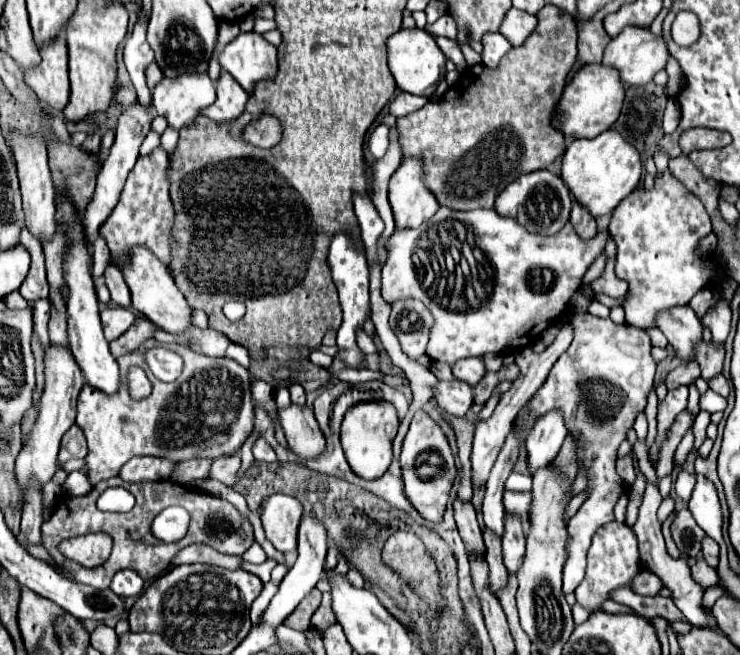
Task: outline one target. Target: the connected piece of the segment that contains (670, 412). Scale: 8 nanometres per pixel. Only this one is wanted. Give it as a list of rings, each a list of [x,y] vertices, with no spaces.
[[[688,386],[668,390],[666,398],[658,404],[658,434],[656,434],[656,440],[654,440],[654,444],[650,448],[650,460],[652,460],[654,466],[658,464],[658,450],[666,442],[670,426],[674,424],[676,416],[682,410],[686,410],[686,406],[688,406]]]

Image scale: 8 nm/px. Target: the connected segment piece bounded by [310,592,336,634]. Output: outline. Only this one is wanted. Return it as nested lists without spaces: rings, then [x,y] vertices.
[[[324,592],[322,594],[322,604],[318,606],[318,612],[312,616],[312,626],[310,628],[316,628],[316,632],[324,632],[324,628],[328,628],[330,624],[336,622],[336,614],[332,610],[332,596],[330,592]]]

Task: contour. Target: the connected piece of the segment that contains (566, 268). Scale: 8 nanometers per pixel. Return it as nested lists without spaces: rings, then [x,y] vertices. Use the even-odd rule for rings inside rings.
[[[442,206],[420,228],[398,228],[392,234],[388,242],[388,260],[382,268],[382,298],[388,304],[390,298],[414,298],[424,302],[424,306],[432,312],[436,322],[432,326],[426,350],[432,362],[446,362],[452,366],[456,360],[466,356],[482,356],[486,352],[514,352],[522,348],[524,336],[536,338],[560,318],[574,290],[580,286],[582,276],[602,254],[608,238],[608,232],[598,232],[592,240],[580,240],[570,222],[556,236],[536,236],[526,228],[520,228],[520,224],[514,220],[500,216],[494,208],[458,212]],[[420,236],[428,236],[428,292],[420,288],[420,280],[416,280],[416,264],[412,264]]]

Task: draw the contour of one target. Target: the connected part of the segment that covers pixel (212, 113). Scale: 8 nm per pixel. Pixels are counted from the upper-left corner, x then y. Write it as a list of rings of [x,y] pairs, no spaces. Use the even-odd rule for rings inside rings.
[[[222,74],[218,80],[216,92],[218,92],[216,102],[204,108],[202,114],[218,124],[236,120],[244,112],[244,106],[248,100],[248,94],[244,92],[244,88],[240,88],[240,84],[236,84],[236,80],[232,80],[230,74]]]

